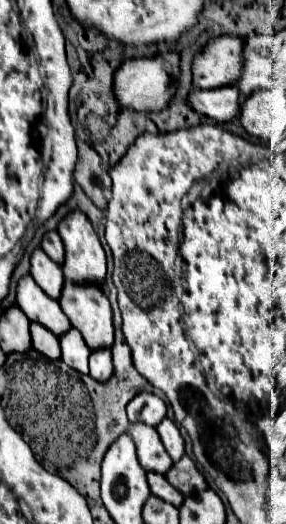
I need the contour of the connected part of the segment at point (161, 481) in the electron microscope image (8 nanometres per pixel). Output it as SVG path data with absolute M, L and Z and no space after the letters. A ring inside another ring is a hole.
M149 472L149 474L147 474L147 482L149 482L149 490L151 490L153 496L163 498L165 502L169 502L169 504L173 504L173 506L177 506L177 508L181 506L183 494L181 494L179 490L175 490L175 488L165 480L165 476L161 476L161 474L157 474L157 472Z

